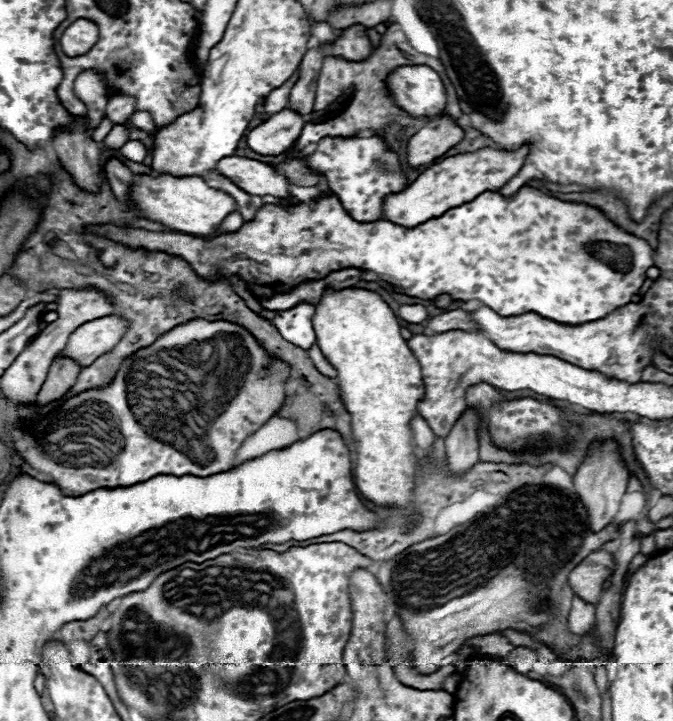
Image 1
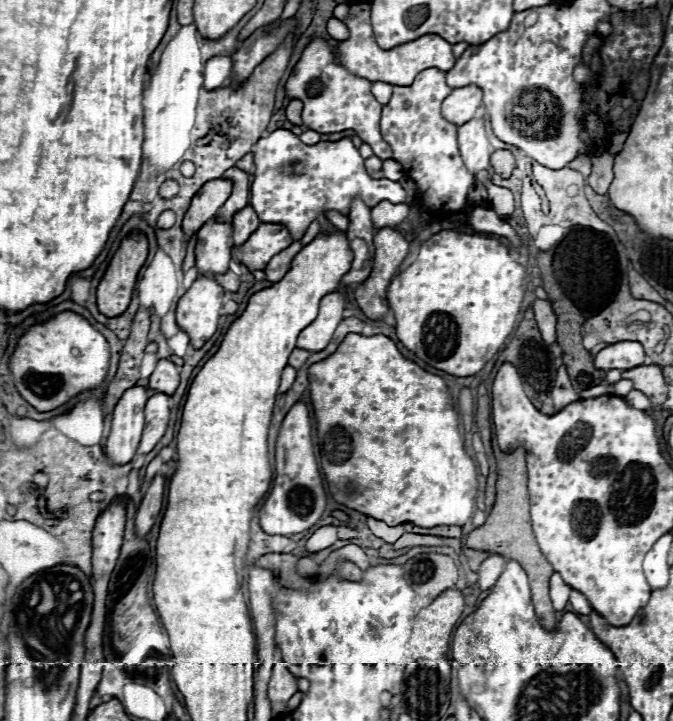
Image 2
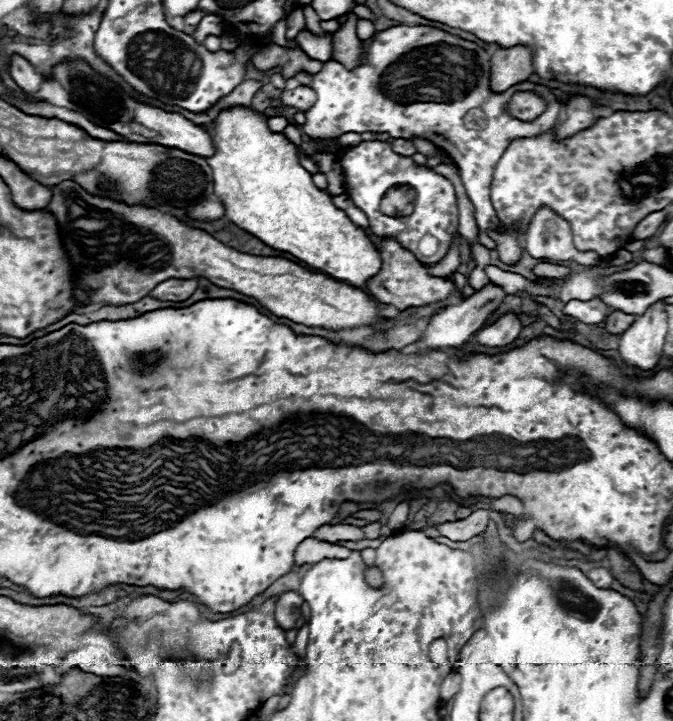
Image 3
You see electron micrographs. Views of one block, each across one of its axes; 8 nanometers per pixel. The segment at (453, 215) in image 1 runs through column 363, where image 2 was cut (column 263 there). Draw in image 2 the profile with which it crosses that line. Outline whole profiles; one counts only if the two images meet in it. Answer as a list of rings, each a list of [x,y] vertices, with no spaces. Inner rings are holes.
[[[260,224],[258,230],[238,248],[240,254],[242,254],[240,262],[242,262],[244,266],[248,266],[250,270],[264,270],[266,264],[272,260],[272,256],[280,254],[280,252],[282,252],[284,248],[288,248],[292,242],[294,242],[294,240],[292,240],[292,234],[288,232],[286,226],[282,226],[282,224]]]

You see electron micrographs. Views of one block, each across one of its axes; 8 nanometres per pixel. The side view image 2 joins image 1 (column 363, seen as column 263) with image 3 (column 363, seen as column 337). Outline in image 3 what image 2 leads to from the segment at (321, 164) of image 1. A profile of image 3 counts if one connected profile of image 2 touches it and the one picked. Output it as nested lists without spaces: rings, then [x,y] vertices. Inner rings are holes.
[[[360,142],[358,146],[340,154],[340,166],[344,170],[346,192],[352,194],[352,202],[368,216],[368,222],[376,236],[394,238],[404,250],[410,250],[422,264],[434,264],[446,256],[452,234],[458,230],[458,206],[454,186],[444,176],[414,164],[414,160],[408,156],[396,154],[388,142]],[[390,188],[410,190],[412,212],[408,216],[386,216],[380,212],[380,200]],[[426,234],[438,240],[438,252],[434,256],[422,256],[418,250],[418,242]]]

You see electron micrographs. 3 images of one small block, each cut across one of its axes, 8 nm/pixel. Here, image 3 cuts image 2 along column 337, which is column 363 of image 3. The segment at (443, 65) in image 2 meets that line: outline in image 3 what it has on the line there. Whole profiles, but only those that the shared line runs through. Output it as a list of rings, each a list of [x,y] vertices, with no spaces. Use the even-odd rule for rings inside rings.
[[[350,12],[350,18],[344,26],[338,28],[338,32],[332,36],[334,44],[334,54],[332,58],[344,64],[346,68],[354,68],[362,62],[364,58],[364,48],[360,44],[360,38],[356,36],[356,14]]]

